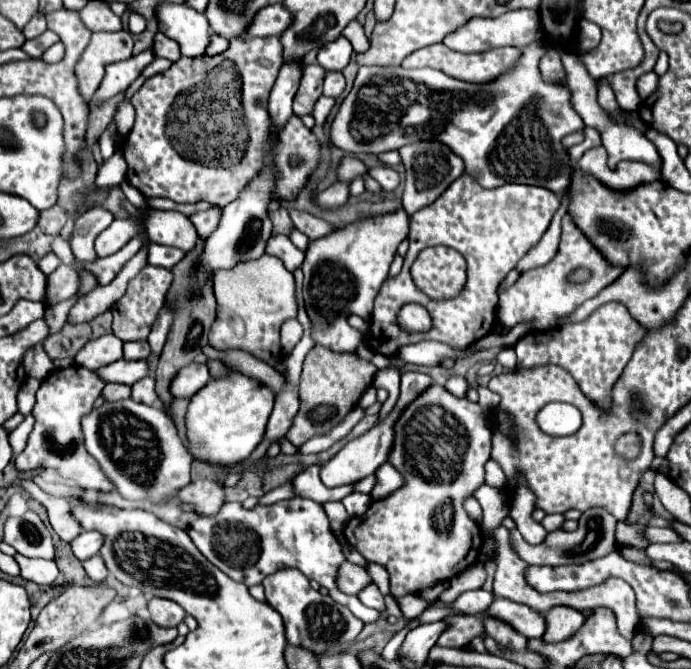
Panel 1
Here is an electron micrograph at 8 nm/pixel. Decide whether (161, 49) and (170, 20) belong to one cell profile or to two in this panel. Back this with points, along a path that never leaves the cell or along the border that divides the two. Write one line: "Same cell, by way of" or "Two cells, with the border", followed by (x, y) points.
Two cells, with the border (158, 32), (161, 32), (163, 33), (163, 35), (170, 37), (173, 41), (176, 41), (176, 44), (179, 44), (182, 56)

